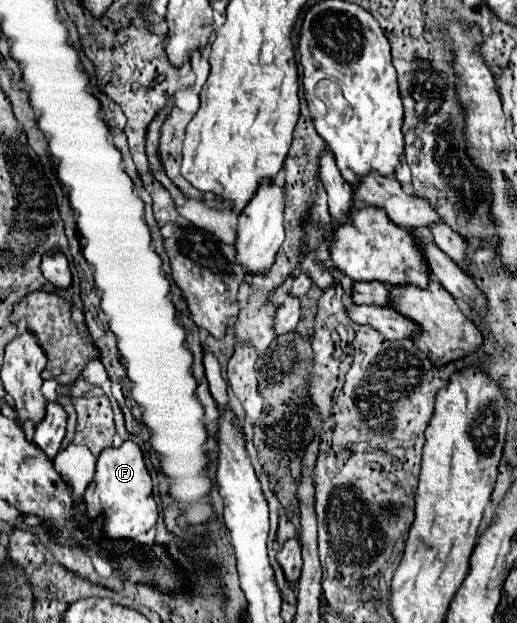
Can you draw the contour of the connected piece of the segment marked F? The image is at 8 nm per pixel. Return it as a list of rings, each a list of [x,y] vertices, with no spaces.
[[[125,440],[119,448],[105,448],[99,454],[97,472],[83,498],[89,520],[101,514],[105,518],[103,532],[113,538],[137,538],[139,534],[149,532],[159,518],[159,506],[153,498],[153,480],[145,466],[143,450],[133,440]]]

